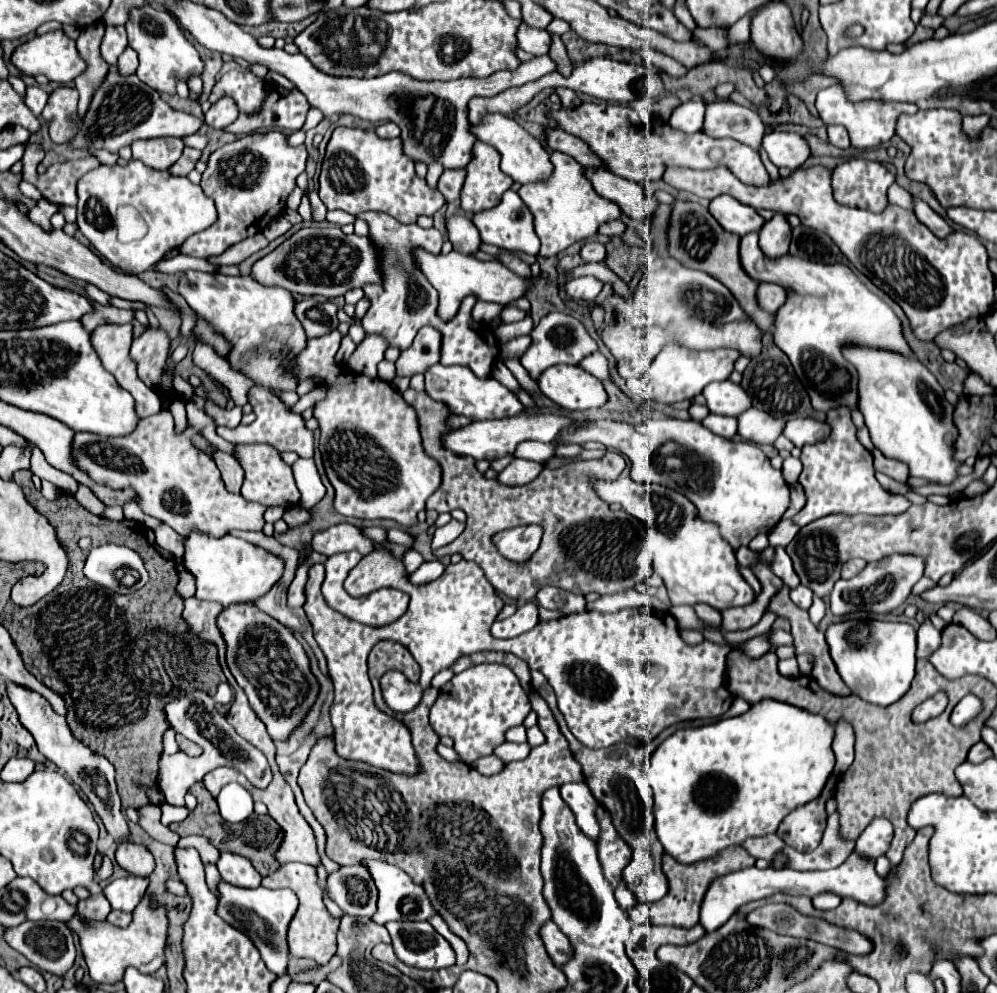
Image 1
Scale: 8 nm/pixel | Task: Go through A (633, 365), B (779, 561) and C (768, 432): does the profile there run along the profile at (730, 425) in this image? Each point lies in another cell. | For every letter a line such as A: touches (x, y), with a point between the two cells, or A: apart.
A: apart
B: apart
C: touches (737, 425)

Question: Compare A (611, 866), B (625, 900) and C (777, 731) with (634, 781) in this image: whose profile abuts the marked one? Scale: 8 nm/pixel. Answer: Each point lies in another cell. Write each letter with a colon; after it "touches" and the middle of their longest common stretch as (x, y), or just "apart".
A: touches (620, 837)
B: touches (630, 891)
C: touches (655, 831)

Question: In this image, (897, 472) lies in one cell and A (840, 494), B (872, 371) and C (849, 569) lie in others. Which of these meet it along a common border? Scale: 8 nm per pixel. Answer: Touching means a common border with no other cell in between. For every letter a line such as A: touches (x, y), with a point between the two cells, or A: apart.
A: touches (873, 461)
B: touches (894, 459)
C: apart

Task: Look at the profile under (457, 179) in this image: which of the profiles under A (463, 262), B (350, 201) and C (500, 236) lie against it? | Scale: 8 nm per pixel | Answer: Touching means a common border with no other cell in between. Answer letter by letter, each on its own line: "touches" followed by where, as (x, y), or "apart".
A: apart
B: touches (441, 194)
C: apart

